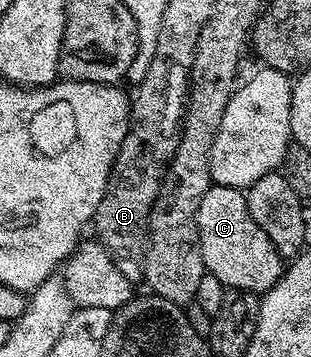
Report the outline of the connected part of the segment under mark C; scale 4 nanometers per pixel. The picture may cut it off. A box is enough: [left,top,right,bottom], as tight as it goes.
[197,184,283,294]

